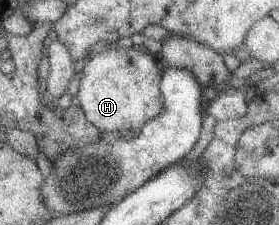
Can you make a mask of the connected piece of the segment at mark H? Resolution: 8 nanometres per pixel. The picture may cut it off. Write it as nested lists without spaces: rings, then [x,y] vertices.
[[[111,45],[87,58],[82,71],[77,97],[87,120],[100,131],[137,129],[139,134],[147,121],[152,121],[164,111],[164,98],[160,91],[163,62],[142,47]]]

